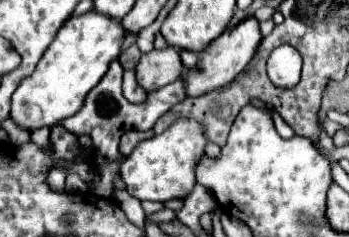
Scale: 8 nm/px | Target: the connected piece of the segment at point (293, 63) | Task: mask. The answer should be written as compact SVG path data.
M290 44L274 48L266 62L268 78L280 88L296 86L296 82L300 80L300 70L302 70L300 52Z

